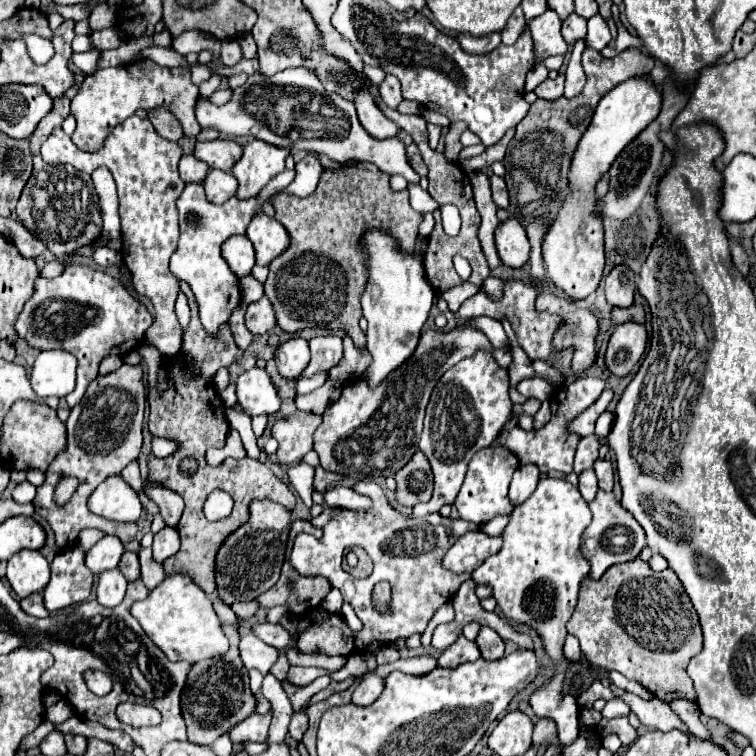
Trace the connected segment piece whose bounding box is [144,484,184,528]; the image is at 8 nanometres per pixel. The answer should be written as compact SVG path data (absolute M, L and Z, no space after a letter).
M148 484L148 486L144 486L144 492L160 508L160 516L164 518L164 522L168 526L176 528L184 509L184 501L182 498L176 492L168 490L168 488L160 486L160 484Z

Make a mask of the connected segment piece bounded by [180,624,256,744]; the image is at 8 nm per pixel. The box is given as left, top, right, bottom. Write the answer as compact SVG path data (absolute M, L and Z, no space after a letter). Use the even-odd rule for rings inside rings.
M222 624L222 630L226 638L230 640L230 650L220 658L192 664L186 678L184 692L180 696L188 740L194 744L212 744L224 732L232 730L236 724L248 718L256 706L256 698L252 696L250 686L248 686L248 670L244 668L238 654L238 642L240 642L238 628L232 624Z

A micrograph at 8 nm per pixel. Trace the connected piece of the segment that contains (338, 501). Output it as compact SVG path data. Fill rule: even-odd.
M334 486L324 492L324 500L328 506L344 506L344 508L370 508L372 502L366 496L356 494L352 488Z

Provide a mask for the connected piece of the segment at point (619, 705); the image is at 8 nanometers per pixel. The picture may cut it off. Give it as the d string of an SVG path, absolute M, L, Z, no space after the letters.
M619 698L607 701L605 707L601 711L603 718L607 719L628 716L629 713L629 706Z

